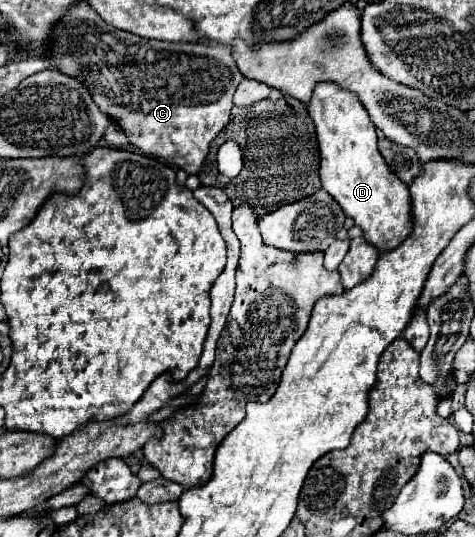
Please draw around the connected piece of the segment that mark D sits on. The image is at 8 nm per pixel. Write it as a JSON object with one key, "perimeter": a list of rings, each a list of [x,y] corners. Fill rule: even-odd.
{"perimeter":[[[319,82],[315,84],[307,112],[315,124],[319,142],[319,178],[323,190],[341,204],[343,212],[353,218],[359,228],[363,228],[367,242],[379,250],[395,248],[411,232],[409,192],[407,186],[387,170],[377,150],[375,124],[361,100],[333,82]]]}

